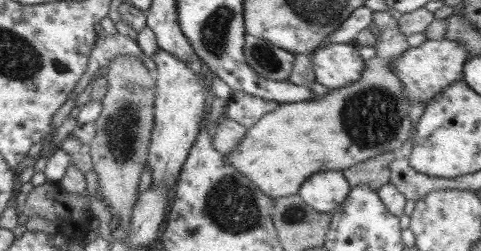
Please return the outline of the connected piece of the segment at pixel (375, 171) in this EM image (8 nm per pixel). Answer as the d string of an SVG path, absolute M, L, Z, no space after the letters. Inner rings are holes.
M394 152L381 153L377 157L357 163L357 165L342 170L342 172L351 188L357 187L357 185L365 185L371 187L373 191L377 191L381 185L390 182L391 169L389 169L389 164L397 156L398 153Z

